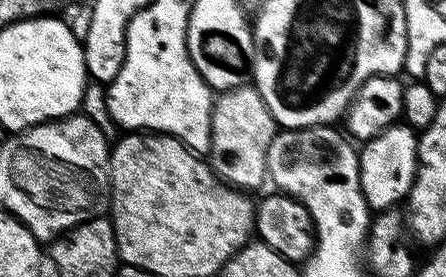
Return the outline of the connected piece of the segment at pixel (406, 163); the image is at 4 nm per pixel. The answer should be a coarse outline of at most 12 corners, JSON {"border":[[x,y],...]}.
{"border":[[395,122],[361,145],[367,208],[409,197],[419,133]]}

